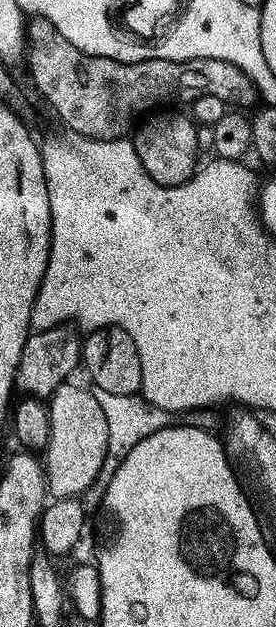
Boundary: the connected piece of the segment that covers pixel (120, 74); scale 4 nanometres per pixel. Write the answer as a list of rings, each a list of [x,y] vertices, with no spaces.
[[[41,16],[29,19],[26,27],[24,60],[26,64],[30,64],[30,78],[34,81],[35,88],[46,97],[47,104],[58,113],[59,120],[70,129],[67,131],[83,138],[112,140],[129,135],[143,115],[159,108],[173,107],[170,106],[173,102],[192,104],[200,96],[211,94],[227,104],[239,102],[242,106],[253,107],[260,98],[252,80],[248,80],[248,76],[244,76],[244,72],[240,72],[240,68],[236,68],[236,64],[230,64],[228,60],[201,58],[177,62],[163,58],[149,58],[143,62],[121,62],[95,54],[84,54],[80,48],[72,44],[72,40],[64,40],[64,36],[60,36],[56,27]]]

